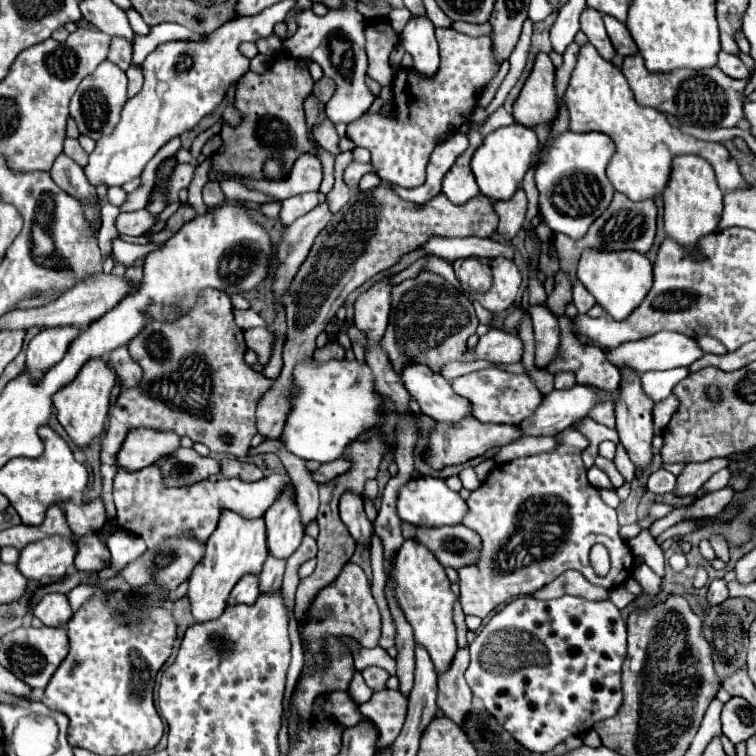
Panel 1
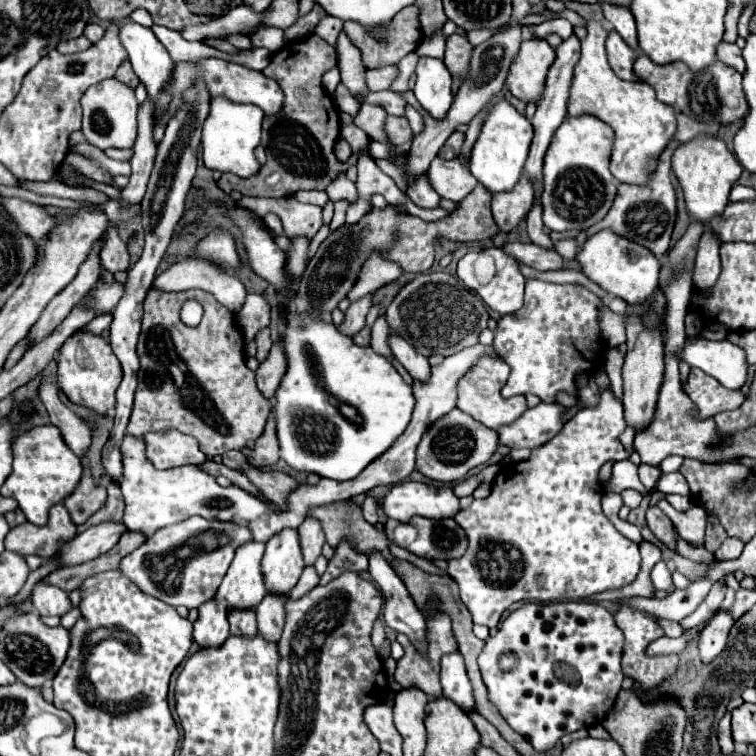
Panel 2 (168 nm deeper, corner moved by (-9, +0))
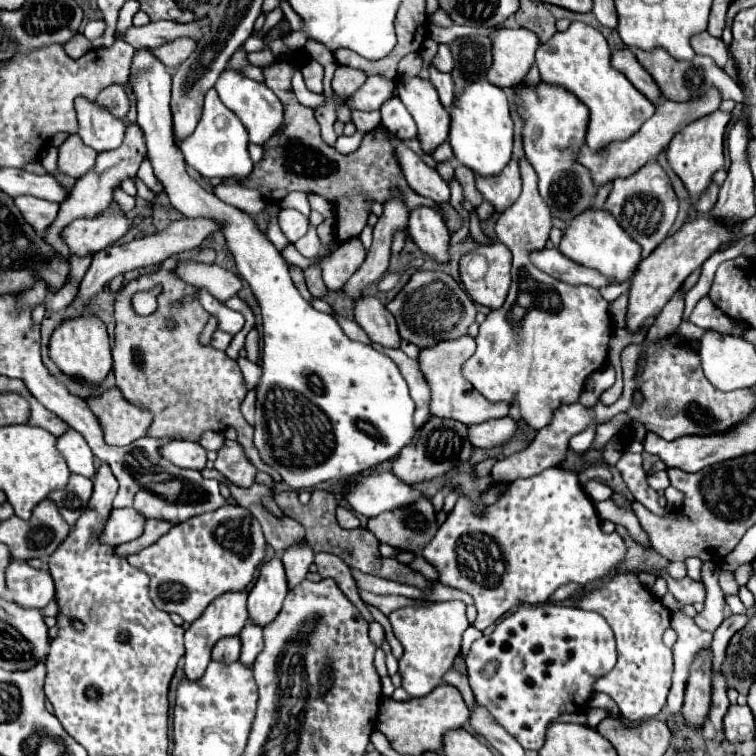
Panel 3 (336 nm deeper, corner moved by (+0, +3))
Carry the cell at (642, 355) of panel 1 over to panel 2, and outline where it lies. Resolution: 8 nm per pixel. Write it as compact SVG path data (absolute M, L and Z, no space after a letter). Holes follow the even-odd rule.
M702 334L686 336L684 346L674 356L690 368L700 368L714 376L730 390L738 390L746 382L746 358L732 342L708 340Z

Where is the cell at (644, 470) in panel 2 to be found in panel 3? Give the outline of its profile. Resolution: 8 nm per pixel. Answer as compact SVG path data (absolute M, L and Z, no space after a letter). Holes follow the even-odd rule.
M657 471L657 473L649 475L649 477L647 477L647 483L649 483L655 491L667 489L667 487L671 485L671 483L669 483L669 477L667 477L667 471Z

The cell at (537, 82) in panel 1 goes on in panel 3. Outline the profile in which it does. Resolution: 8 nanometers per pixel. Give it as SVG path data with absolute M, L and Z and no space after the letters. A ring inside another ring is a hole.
M497 29L489 35L493 49L493 63L487 71L489 83L505 89L517 87L523 81L529 67L535 63L535 51L539 39L529 29Z

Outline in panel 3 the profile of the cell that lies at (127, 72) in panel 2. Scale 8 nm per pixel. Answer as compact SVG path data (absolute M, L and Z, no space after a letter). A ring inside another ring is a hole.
M113 85L113 87L107 87L105 91L101 91L101 95L97 97L97 103L101 103L101 107L107 109L109 113L113 113L117 119L125 119L127 111L129 111L129 101L127 101L123 85Z

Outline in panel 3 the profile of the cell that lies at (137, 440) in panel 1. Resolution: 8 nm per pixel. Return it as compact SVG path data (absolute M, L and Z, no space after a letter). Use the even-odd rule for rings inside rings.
M173 439L171 443L161 447L161 455L183 469L203 471L207 463L207 451L199 443L193 443L193 441Z

